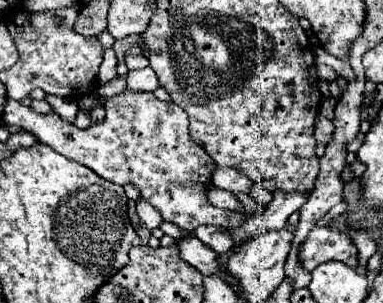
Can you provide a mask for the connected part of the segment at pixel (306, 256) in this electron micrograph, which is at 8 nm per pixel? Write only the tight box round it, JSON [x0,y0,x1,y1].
[299,226,357,272]

